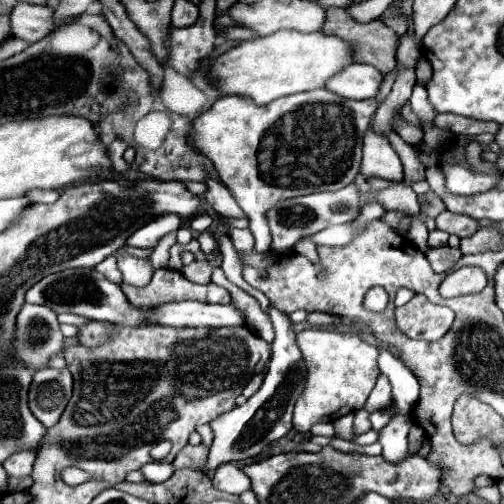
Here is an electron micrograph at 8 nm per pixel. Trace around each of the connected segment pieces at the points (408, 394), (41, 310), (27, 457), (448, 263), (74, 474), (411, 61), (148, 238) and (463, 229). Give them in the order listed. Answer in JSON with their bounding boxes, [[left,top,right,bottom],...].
[[378,347,420,415],[12,303,64,371],[4,453,34,477],[426,245,462,273],[64,467,90,485],[398,33,420,67],[126,213,182,247],[436,211,478,237]]

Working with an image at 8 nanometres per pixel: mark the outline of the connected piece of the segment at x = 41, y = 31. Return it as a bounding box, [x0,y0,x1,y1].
[12,3,78,41]

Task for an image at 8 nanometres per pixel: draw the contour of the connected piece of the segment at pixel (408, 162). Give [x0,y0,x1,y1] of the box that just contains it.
[387,131,425,182]

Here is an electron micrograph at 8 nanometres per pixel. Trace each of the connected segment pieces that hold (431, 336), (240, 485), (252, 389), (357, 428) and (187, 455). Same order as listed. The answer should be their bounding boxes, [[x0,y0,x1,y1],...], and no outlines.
[[396,295,454,341],[212,463,250,495],[242,373,264,397],[354,409,370,433],[172,445,208,469]]

